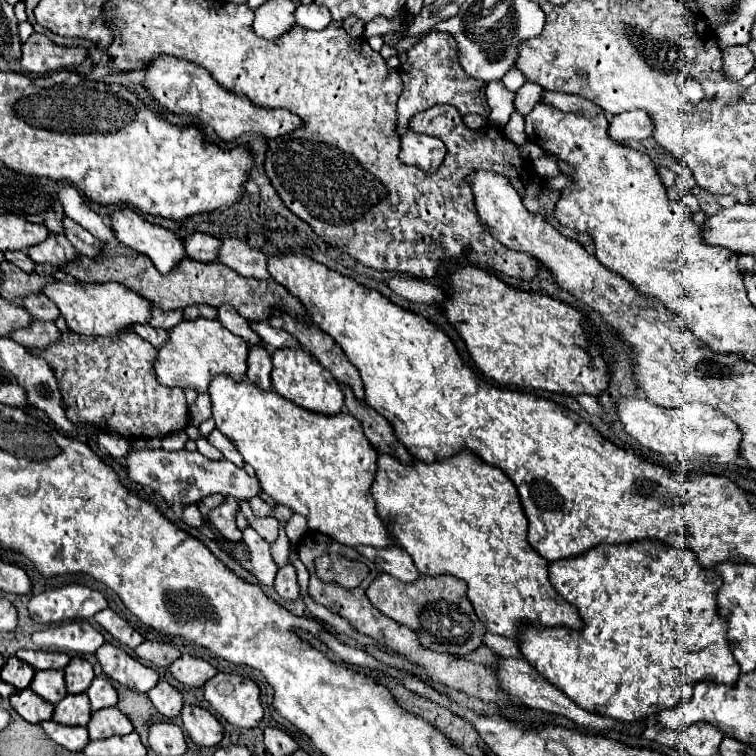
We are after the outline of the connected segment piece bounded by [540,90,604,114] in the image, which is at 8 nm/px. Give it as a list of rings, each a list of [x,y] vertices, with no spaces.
[[[542,92],[540,96],[540,102],[544,104],[550,104],[550,106],[556,106],[564,112],[584,112],[584,114],[600,114],[604,110],[596,108],[592,102],[584,100],[584,98],[578,98],[578,96],[568,96],[568,94],[558,94],[558,92]]]

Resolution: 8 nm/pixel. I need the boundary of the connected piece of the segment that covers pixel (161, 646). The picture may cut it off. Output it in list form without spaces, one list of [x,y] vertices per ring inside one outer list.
[[[146,640],[138,648],[134,648],[136,656],[150,662],[152,666],[170,666],[176,658],[180,658],[180,650],[166,642]]]

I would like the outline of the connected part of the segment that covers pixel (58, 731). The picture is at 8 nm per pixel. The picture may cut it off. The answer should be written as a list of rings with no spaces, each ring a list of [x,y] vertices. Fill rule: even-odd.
[[[54,720],[42,722],[40,726],[44,728],[44,732],[48,734],[50,740],[54,740],[56,744],[60,744],[72,752],[80,752],[90,742],[88,730],[84,726],[64,726],[64,724],[58,724]]]

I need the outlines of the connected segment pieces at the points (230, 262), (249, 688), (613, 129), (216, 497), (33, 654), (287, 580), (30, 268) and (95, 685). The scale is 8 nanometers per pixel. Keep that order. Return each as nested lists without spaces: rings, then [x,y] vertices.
[[[222,238],[222,244],[218,248],[218,260],[242,276],[268,280],[266,256],[260,250],[250,248],[244,240]]]
[[[216,674],[204,686],[204,698],[228,724],[238,728],[256,728],[264,716],[260,688],[250,678]]]
[[[630,110],[610,120],[608,134],[612,140],[624,144],[628,140],[644,140],[652,136],[652,120],[644,110]]]
[[[212,494],[212,496],[204,498],[202,502],[198,502],[198,508],[200,508],[200,512],[202,512],[204,516],[208,516],[208,510],[216,508],[222,500],[224,500],[224,496],[222,496],[222,494]]]
[[[18,650],[16,656],[28,664],[32,664],[34,670],[50,670],[50,668],[60,670],[70,660],[62,652],[44,652],[44,650]]]
[[[288,562],[284,568],[280,568],[280,570],[276,572],[274,588],[276,588],[276,592],[278,592],[284,600],[296,600],[296,598],[298,598],[296,568],[294,568],[290,562]]]
[[[16,250],[16,252],[4,252],[4,258],[8,262],[12,262],[12,264],[16,264],[18,268],[22,268],[24,272],[34,272],[34,262],[28,258],[26,252],[20,252],[20,250]]]
[[[94,678],[94,682],[86,690],[86,694],[90,696],[92,710],[102,710],[102,708],[118,704],[118,692],[114,690],[112,682],[106,678]]]

